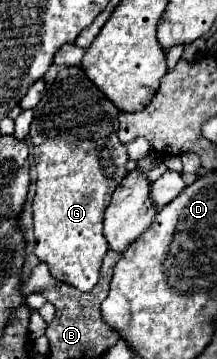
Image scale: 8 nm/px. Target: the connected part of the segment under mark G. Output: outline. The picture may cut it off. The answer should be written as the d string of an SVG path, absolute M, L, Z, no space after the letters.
M64 66L52 84L46 86L44 98L34 108L34 120L30 126L30 142L34 146L36 162L36 196L34 210L34 254L48 264L52 276L82 292L94 288L100 276L102 258L108 252L108 242L102 234L104 210L116 190L126 178L128 152L118 138L120 110L100 92L100 88L86 78L82 66Z

